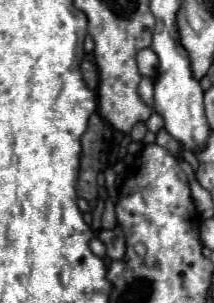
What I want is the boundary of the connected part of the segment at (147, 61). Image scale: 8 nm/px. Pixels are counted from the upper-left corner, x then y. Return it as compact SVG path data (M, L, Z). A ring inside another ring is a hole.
M145 48L137 54L137 68L141 76L155 76L157 70L157 54L151 48Z

